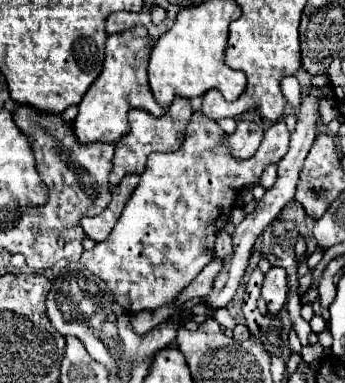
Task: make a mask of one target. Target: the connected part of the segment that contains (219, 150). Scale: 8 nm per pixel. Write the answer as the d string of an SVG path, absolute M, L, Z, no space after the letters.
M195 112L187 124L185 142L179 150L169 154L149 154L147 168L141 174L141 182L125 204L125 210L121 212L121 218L117 220L109 238L105 242L99 242L93 252L83 252L81 264L109 286L119 306L125 308L129 314L141 310L157 310L173 304L177 296L203 270L203 266L213 258L215 238L227 226L231 208L235 206L239 192L247 184L255 184L267 164L279 162L285 156L289 148L289 136L291 134L287 132L285 122L275 122L273 126L269 126L269 130L265 130L265 138L253 158L233 158L233 154L229 154L229 148L225 146L225 132L219 128L219 124L205 118L203 112Z

